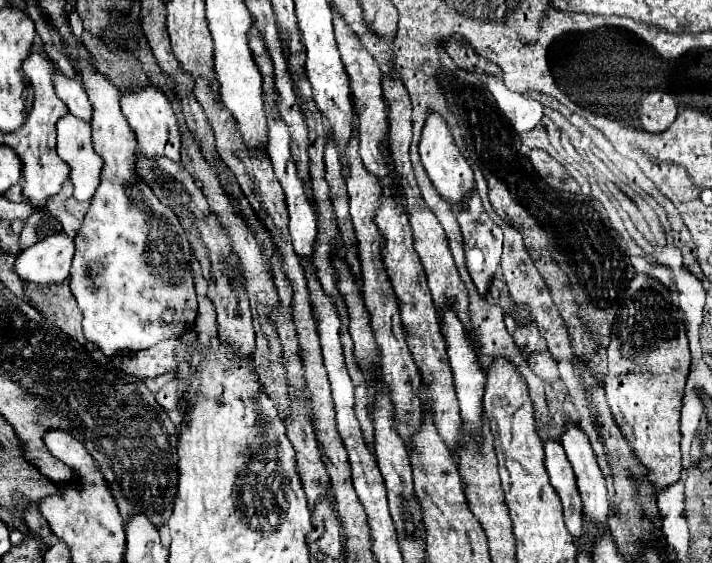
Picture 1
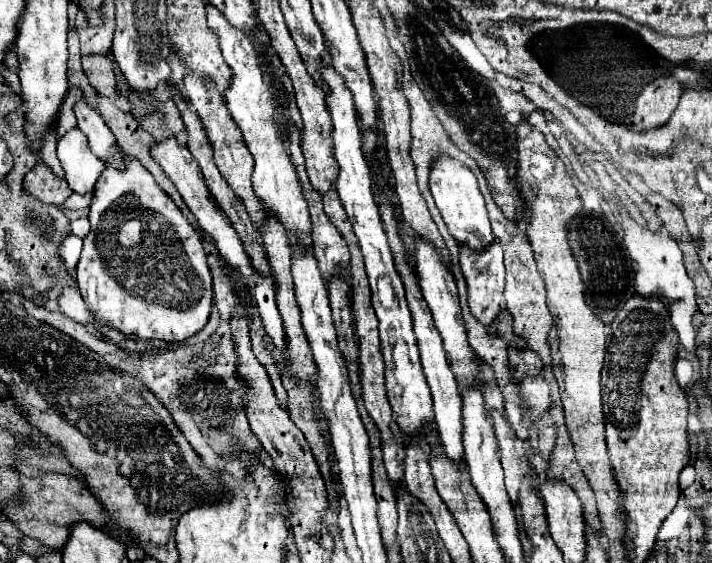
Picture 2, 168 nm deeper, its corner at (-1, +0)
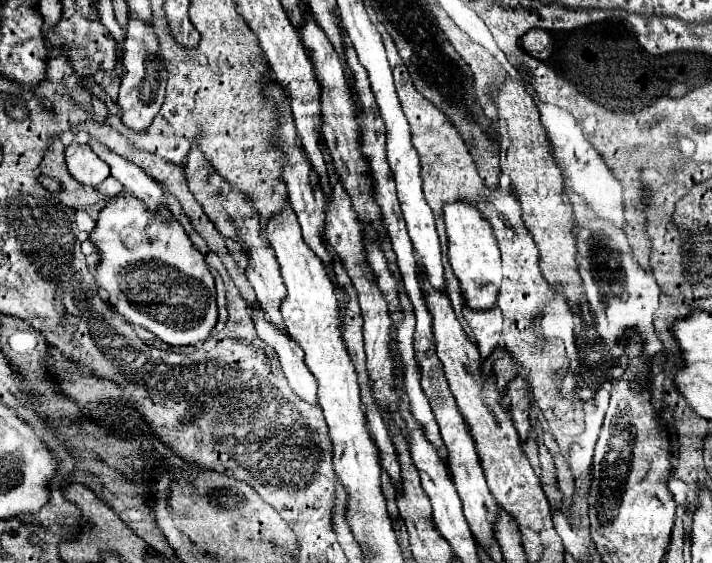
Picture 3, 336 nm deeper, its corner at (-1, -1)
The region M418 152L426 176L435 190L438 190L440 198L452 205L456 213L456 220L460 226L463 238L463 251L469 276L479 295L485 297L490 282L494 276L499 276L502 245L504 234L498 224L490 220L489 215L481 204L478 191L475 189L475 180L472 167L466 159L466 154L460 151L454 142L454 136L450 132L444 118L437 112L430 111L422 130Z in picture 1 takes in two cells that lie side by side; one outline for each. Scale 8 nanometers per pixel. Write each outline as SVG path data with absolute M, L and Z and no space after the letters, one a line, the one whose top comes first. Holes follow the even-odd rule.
M430 111L428 114L422 130L418 152L426 176L429 177L435 190L438 190L440 198L452 205L454 209L464 207L469 193L472 193L472 190L476 188L473 170L466 159L466 154L460 151L454 142L454 136L444 118L437 112Z
M474 189L466 198L466 205L455 210L455 213L463 238L464 258L469 276L479 291L479 295L485 297L490 282L493 281L494 276L499 276L500 273L499 262L501 261L504 234L499 225L490 220L481 202L478 191Z

